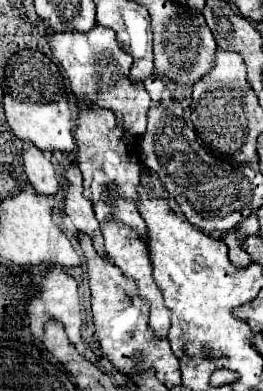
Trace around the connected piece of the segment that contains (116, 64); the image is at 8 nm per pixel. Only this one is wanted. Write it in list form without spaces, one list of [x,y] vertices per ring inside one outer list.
[[[96,25],[90,33],[54,33],[48,35],[48,43],[54,57],[66,69],[72,93],[78,97],[78,101],[84,105],[98,105],[102,109],[114,111],[114,115],[122,121],[126,135],[130,137],[142,137],[146,133],[150,95],[144,85],[134,85],[128,81],[132,57],[118,47],[112,29]]]

